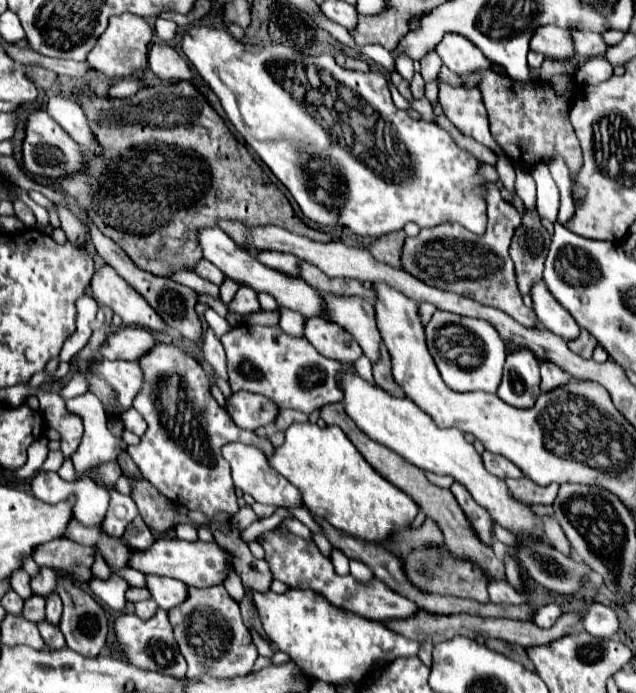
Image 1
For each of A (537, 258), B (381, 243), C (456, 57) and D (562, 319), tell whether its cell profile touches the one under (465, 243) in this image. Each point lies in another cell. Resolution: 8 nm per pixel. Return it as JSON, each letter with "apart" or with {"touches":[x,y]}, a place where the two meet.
{"A":{"touches":[512,260]},"B":{"touches":[400,253]},"C":"apart","D":{"touches":[536,317]}}

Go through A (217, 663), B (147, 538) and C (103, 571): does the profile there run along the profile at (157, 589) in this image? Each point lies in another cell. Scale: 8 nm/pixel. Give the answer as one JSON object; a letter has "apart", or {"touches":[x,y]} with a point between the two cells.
{"A":{"touches":[180,602]},"B":"apart","C":"apart"}

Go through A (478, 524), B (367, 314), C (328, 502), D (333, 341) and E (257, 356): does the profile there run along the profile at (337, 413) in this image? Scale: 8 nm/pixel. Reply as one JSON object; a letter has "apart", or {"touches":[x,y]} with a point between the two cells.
{"A":{"touches":[468,520]},"B":"apart","C":{"touches":[374,467]},"D":"apart","E":{"touches":[329,403]}}

